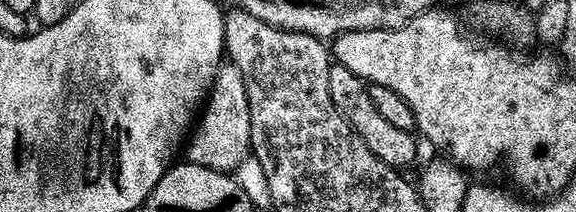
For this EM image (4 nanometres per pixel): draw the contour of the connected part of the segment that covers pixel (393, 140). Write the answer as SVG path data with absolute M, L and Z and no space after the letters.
M333 66L329 69L329 89L333 95L333 104L337 107L338 113L347 121L350 128L359 137L360 143L379 158L389 168L406 170L416 162L417 156L412 152L416 146L418 137L413 132L404 132L387 122L379 110L376 109L375 102L369 96L369 88L364 80L360 80L351 70L340 66Z

